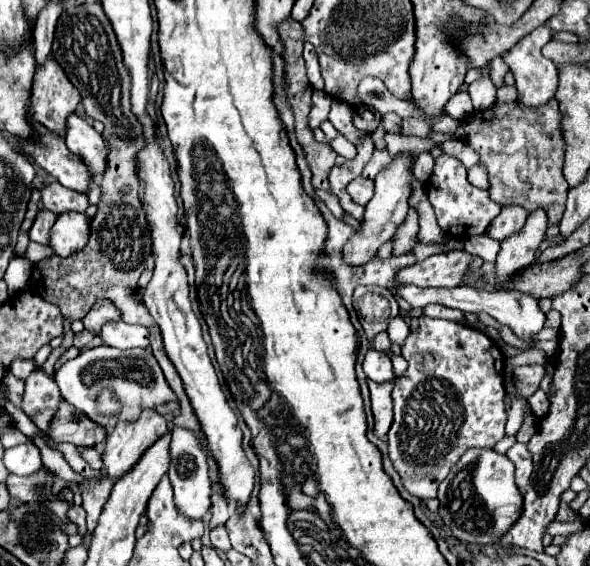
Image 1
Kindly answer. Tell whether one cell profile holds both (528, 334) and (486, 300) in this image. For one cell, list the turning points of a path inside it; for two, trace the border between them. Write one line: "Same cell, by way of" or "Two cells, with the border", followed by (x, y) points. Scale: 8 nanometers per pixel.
Same cell, by way of (527, 328), (506, 310)

